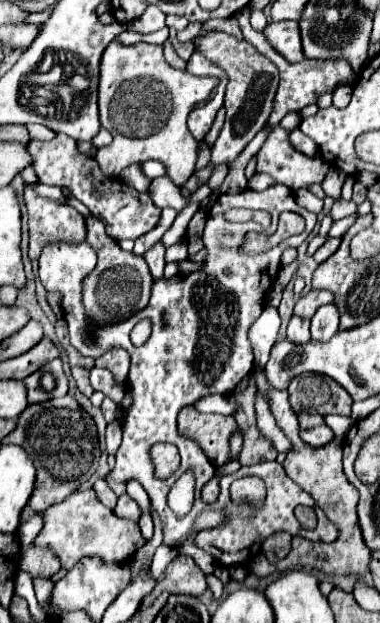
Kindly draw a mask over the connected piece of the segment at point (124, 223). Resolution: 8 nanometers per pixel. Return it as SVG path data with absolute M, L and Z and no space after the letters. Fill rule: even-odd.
M57 133L51 141L29 141L27 145L31 155L31 167L35 169L37 177L45 185L65 185L73 191L73 195L95 215L103 221L107 235L113 241L121 239L137 239L143 233L151 231L157 225L161 209L151 201L149 193L133 191L119 179L109 179L101 175L93 157L87 157L77 151L75 139L65 133Z

